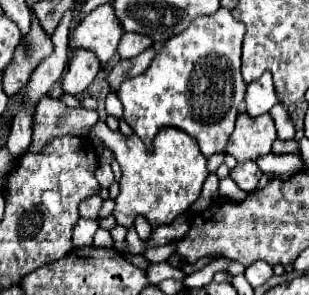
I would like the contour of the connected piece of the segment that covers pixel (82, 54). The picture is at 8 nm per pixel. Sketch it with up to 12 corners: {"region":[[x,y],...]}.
{"region":[[78,48],[64,76],[66,94],[84,92],[102,64]]}

